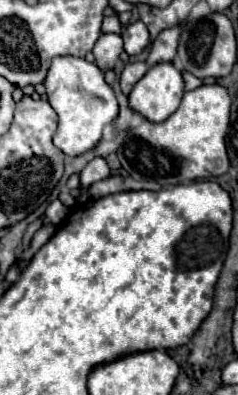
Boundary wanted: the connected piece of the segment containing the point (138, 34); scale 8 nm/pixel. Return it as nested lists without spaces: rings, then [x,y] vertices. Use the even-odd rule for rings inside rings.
[[[134,22],[134,24],[128,24],[124,30],[122,30],[122,40],[124,40],[124,50],[134,56],[138,52],[142,52],[148,42],[150,42],[150,34],[148,34],[148,28],[144,22]]]

